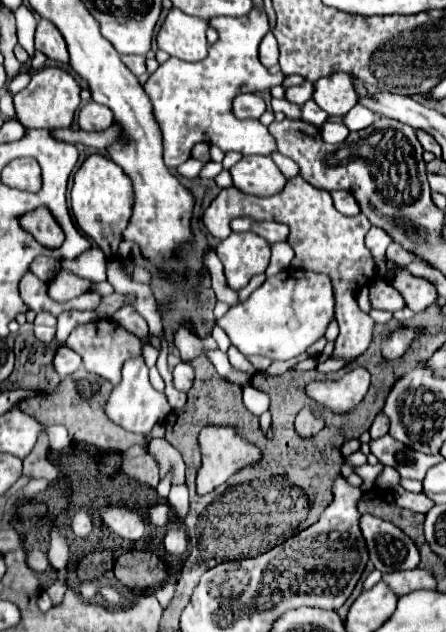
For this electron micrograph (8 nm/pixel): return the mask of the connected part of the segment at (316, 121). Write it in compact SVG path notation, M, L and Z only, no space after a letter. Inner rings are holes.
M310 100L306 106L302 106L302 110L304 110L302 120L308 122L308 124L314 124L314 126L318 126L318 128L328 120L328 114L326 114L322 108L318 108L318 104L314 104L312 100Z

